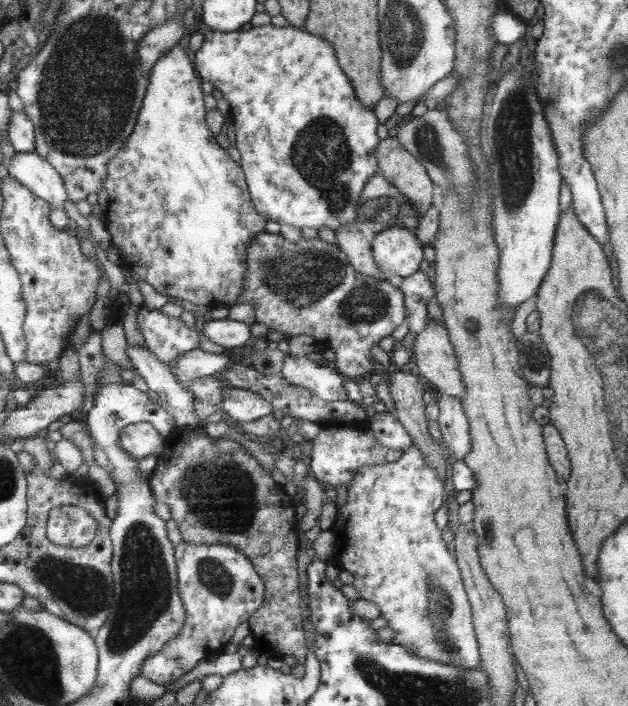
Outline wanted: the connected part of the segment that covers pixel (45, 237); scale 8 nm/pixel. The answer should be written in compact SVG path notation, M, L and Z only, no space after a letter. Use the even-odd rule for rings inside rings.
M12 175L5 178L3 193L4 239L12 261L22 276L23 296L29 307L25 327L29 342L27 361L47 365L53 370L71 340L72 326L80 322L84 315L90 314L98 302L102 272L96 262L86 258L77 236L52 224L52 202L40 198Z

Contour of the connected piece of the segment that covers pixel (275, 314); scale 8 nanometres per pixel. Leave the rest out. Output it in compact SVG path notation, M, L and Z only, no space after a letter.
M260 233L258 237L252 241L251 246L248 249L248 270L244 285L243 296L240 297L239 303L248 304L256 303L255 323L266 324L270 330L276 330L276 332L282 332L286 336L300 336L300 334L307 334L312 336L316 342L315 349L321 350L328 348L334 352L333 364L336 365L336 370L340 371L340 374L345 378L356 379L356 382L362 380L362 376L366 376L372 366L374 366L374 356L372 356L372 346L378 345L382 338L390 336L400 324L407 320L407 308L406 308L406 296L400 291L400 288L394 288L392 284L389 284L386 280L376 279L375 277L367 276L366 274L360 274L352 267L351 260L344 252L333 244L326 243L319 238L315 240L306 240L301 237L298 242L289 242L284 238L281 233Z

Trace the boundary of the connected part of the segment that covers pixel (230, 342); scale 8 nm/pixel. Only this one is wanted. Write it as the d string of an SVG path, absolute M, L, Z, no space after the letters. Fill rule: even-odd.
M226 318L205 322L203 334L210 342L231 349L244 345L252 336L250 330L248 324Z

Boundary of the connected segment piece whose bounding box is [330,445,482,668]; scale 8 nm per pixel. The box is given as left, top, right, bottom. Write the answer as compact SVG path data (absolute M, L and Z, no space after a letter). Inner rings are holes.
M413 445L396 462L364 465L347 486L347 492L346 503L337 509L338 526L331 529L336 536L336 548L330 560L341 562L342 570L354 576L353 586L360 598L378 606L379 617L386 618L386 626L394 630L391 643L407 647L420 658L430 658L434 662L459 668L479 668L482 658L471 601L467 597L458 559L448 551L434 518L438 508L445 503L444 486L427 462L426 454Z

